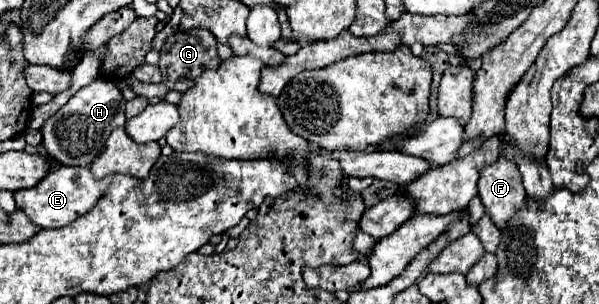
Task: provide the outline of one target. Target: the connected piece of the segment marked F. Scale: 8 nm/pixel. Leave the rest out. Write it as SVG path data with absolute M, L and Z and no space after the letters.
M504 150L498 162L484 166L478 180L478 196L498 228L504 228L524 208L526 194L518 166L508 166Z

